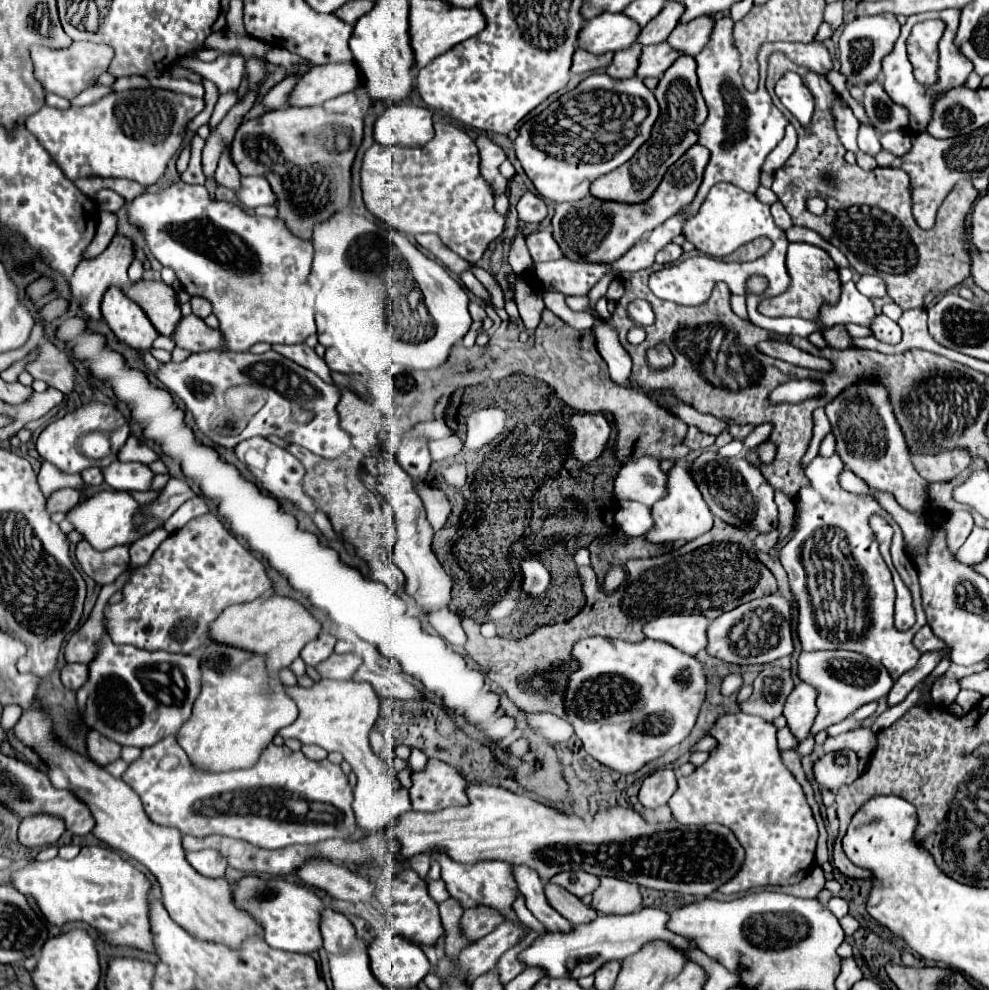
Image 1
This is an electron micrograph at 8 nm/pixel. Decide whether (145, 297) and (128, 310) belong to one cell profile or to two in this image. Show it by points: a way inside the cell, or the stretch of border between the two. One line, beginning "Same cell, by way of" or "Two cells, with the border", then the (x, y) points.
Two cells, with the border (124, 287), (125, 294), (133, 302), (137, 302), (141, 306), (143, 312), (147, 314), (160, 335)

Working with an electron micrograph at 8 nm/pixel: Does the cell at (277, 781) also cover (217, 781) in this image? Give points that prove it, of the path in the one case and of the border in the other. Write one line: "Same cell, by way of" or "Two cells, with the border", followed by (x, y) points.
Same cell, by way of (246, 782)

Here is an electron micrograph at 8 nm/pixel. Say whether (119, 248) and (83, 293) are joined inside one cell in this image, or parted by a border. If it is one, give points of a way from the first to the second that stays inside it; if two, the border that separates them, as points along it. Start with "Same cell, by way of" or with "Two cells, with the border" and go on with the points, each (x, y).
Same cell, by way of (103, 280)

